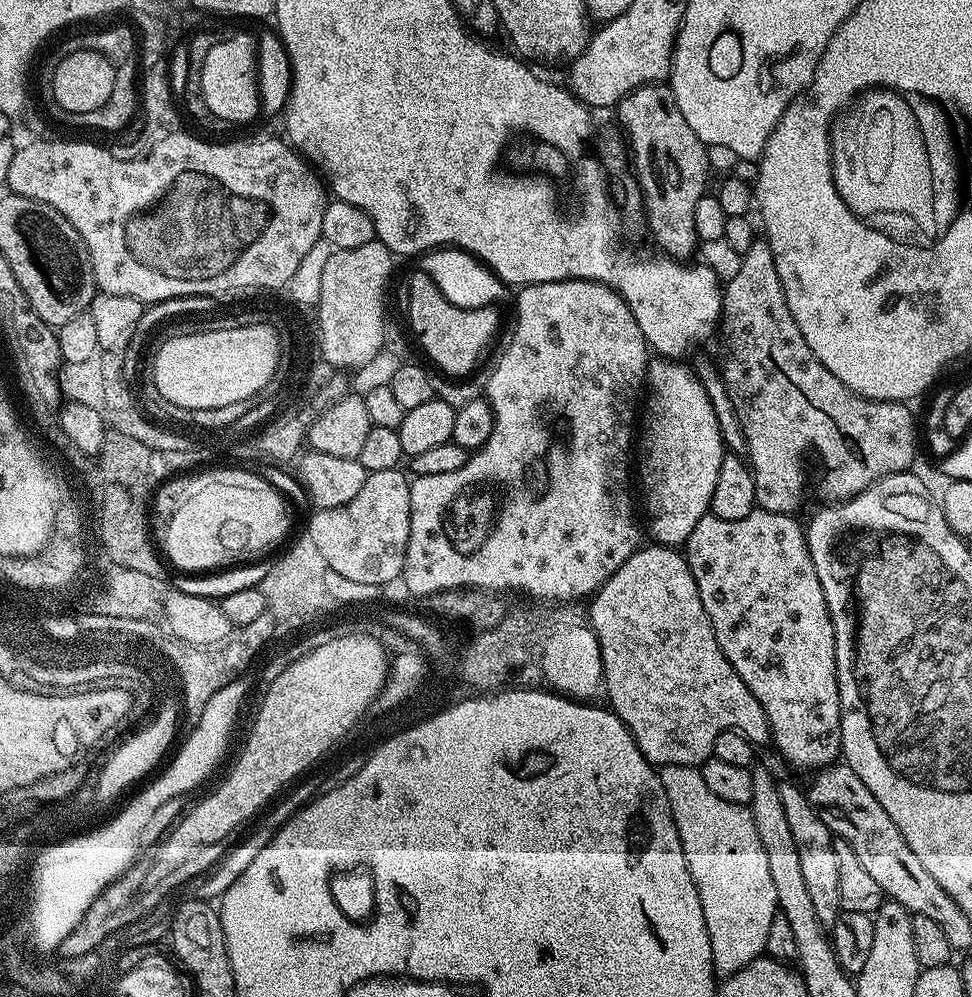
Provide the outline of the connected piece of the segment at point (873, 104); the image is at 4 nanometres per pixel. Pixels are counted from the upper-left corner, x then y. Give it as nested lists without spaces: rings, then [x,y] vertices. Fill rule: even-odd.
[[[869,90],[860,93],[853,99],[852,103],[836,117],[832,126],[832,181],[836,184],[838,194],[842,202],[854,215],[861,218],[873,218],[879,212],[901,212],[904,216],[909,216],[917,229],[932,228],[932,200],[928,200],[928,164],[924,164],[924,148],[920,148],[920,136],[912,132],[912,108],[904,108],[905,97],[901,93],[891,90]]]

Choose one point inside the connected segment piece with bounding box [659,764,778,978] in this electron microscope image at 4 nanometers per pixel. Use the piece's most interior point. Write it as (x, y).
(723, 852)

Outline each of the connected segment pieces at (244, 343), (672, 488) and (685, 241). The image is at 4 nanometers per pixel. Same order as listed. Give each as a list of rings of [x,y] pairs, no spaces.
[[[238,326],[234,330],[210,330],[209,332],[199,332],[189,336],[174,336],[163,341],[165,344],[156,352],[156,361],[152,364],[151,383],[155,389],[162,394],[162,398],[168,399],[174,406],[186,407],[190,410],[210,410],[212,407],[227,406],[234,402],[241,402],[242,399],[248,399],[256,396],[263,387],[269,386],[268,367],[274,363],[274,338],[272,332],[267,330],[244,330]]]
[[[656,358],[649,363],[648,375],[646,377],[646,396],[648,392],[648,425],[644,428],[644,457],[640,460],[640,480],[644,483],[644,496],[646,498],[646,508],[648,510],[648,526],[650,534],[655,539],[655,543],[662,546],[675,547],[687,543],[694,527],[706,516],[711,509],[714,486],[718,486],[718,470],[722,470],[722,462],[726,455],[724,439],[718,426],[718,418],[714,414],[714,406],[702,386],[702,382],[697,378],[695,371],[688,368],[684,362],[673,362],[668,358]]]
[[[667,83],[644,84],[634,89],[626,98],[622,98],[614,109],[614,115],[620,119],[619,131],[626,141],[630,153],[630,168],[637,184],[640,185],[643,215],[648,215],[648,228],[652,231],[652,240],[663,255],[673,260],[688,262],[697,255],[698,241],[694,230],[694,205],[698,198],[706,195],[704,188],[708,184],[710,169],[707,162],[706,145],[690,130],[686,118],[682,118],[682,110],[678,110],[678,102],[674,98],[671,87]]]

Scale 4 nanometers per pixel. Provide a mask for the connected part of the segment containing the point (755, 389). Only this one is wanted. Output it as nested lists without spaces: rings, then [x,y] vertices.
[[[756,238],[749,250],[741,255],[738,275],[730,278],[722,288],[724,307],[720,313],[718,325],[718,340],[720,336],[720,356],[718,355],[718,367],[726,390],[730,394],[730,402],[734,402],[734,410],[738,414],[738,422],[746,434],[747,461],[752,469],[752,477],[756,483],[756,502],[766,512],[799,513],[807,496],[817,496],[820,502],[839,502],[857,496],[862,490],[866,490],[875,480],[881,480],[892,472],[906,472],[913,467],[912,459],[916,456],[916,420],[907,403],[895,400],[867,400],[844,387],[818,358],[806,346],[806,338],[802,338],[802,330],[798,330],[798,322],[794,322],[794,314],[790,314],[790,306],[786,306],[786,294],[782,290],[782,278],[778,278],[778,266],[774,266],[774,254],[770,250],[767,239]]]

